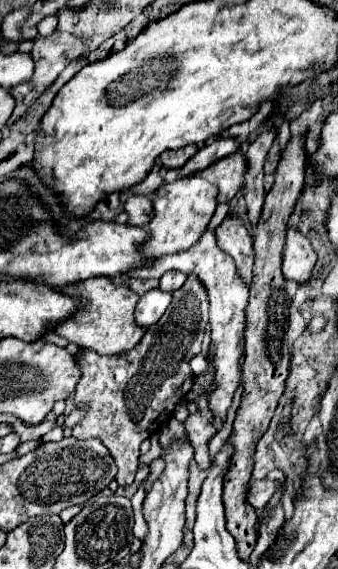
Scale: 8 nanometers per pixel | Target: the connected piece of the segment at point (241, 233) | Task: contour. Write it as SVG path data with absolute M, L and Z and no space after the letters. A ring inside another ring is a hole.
M226 215L226 219L216 227L218 247L226 251L234 261L240 277L250 283L252 281L252 235L248 233L244 221L236 215Z

